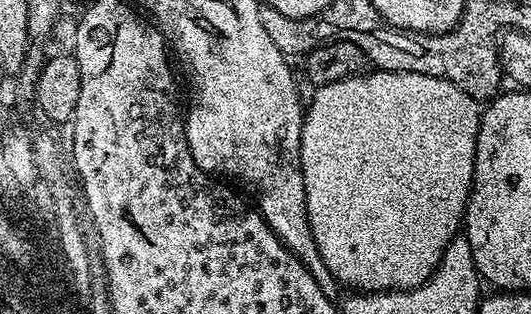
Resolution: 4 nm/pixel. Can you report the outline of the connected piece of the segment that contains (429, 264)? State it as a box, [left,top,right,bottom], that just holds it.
[301,69,482,292]

